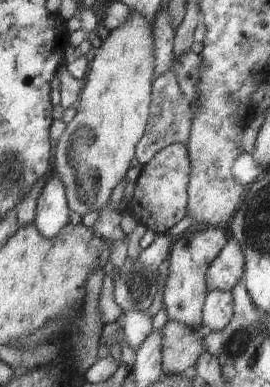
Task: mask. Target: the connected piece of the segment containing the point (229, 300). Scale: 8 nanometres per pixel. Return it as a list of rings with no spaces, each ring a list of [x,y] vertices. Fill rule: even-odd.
[[[211,290],[203,302],[203,324],[206,331],[222,330],[233,315],[233,296],[231,291]]]

